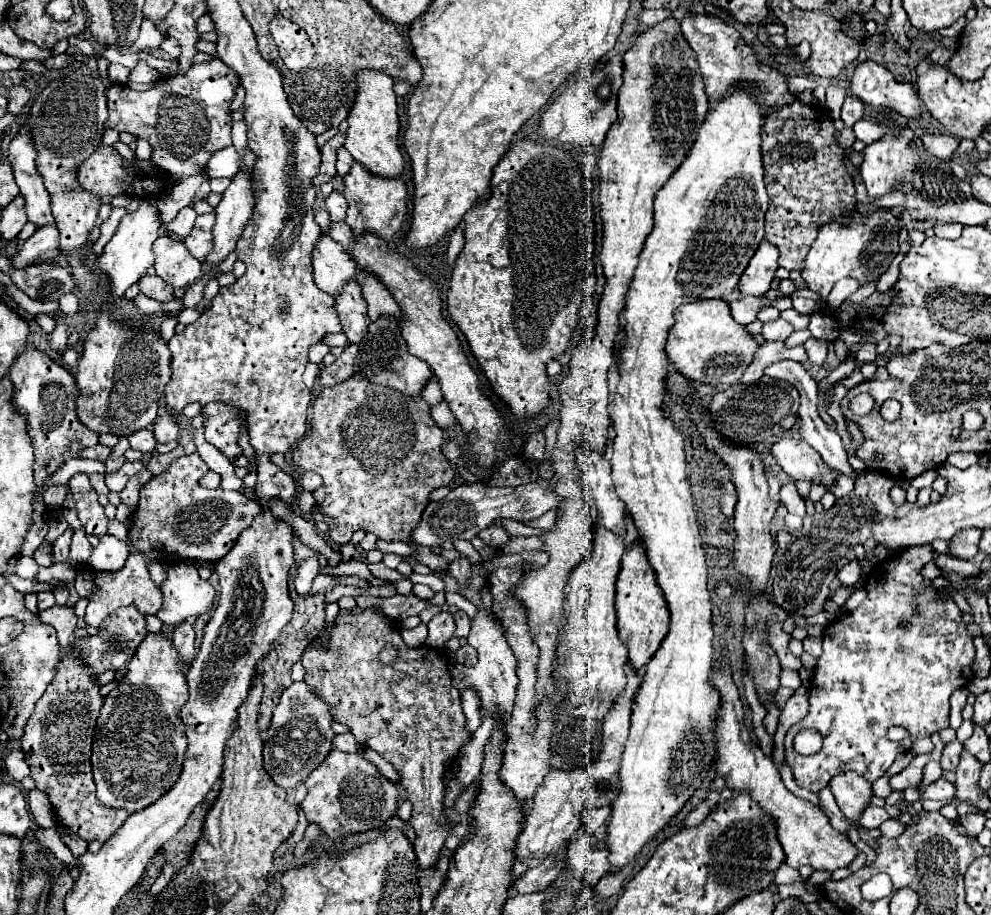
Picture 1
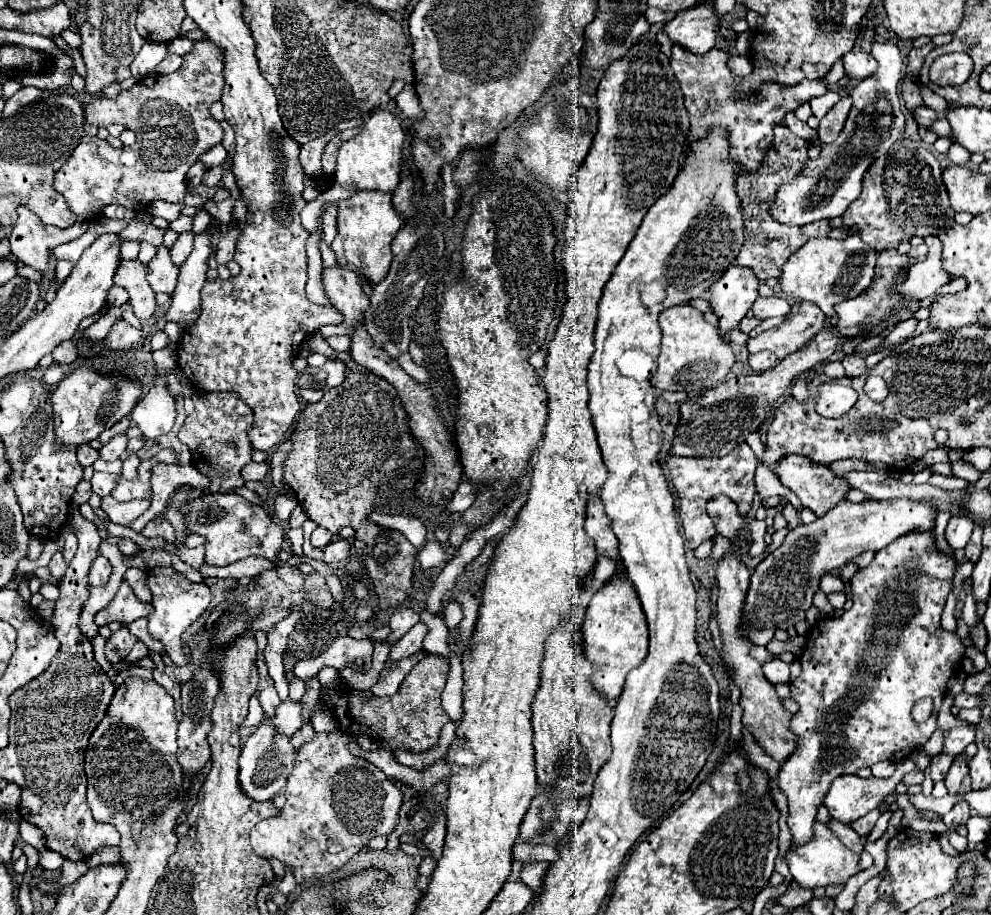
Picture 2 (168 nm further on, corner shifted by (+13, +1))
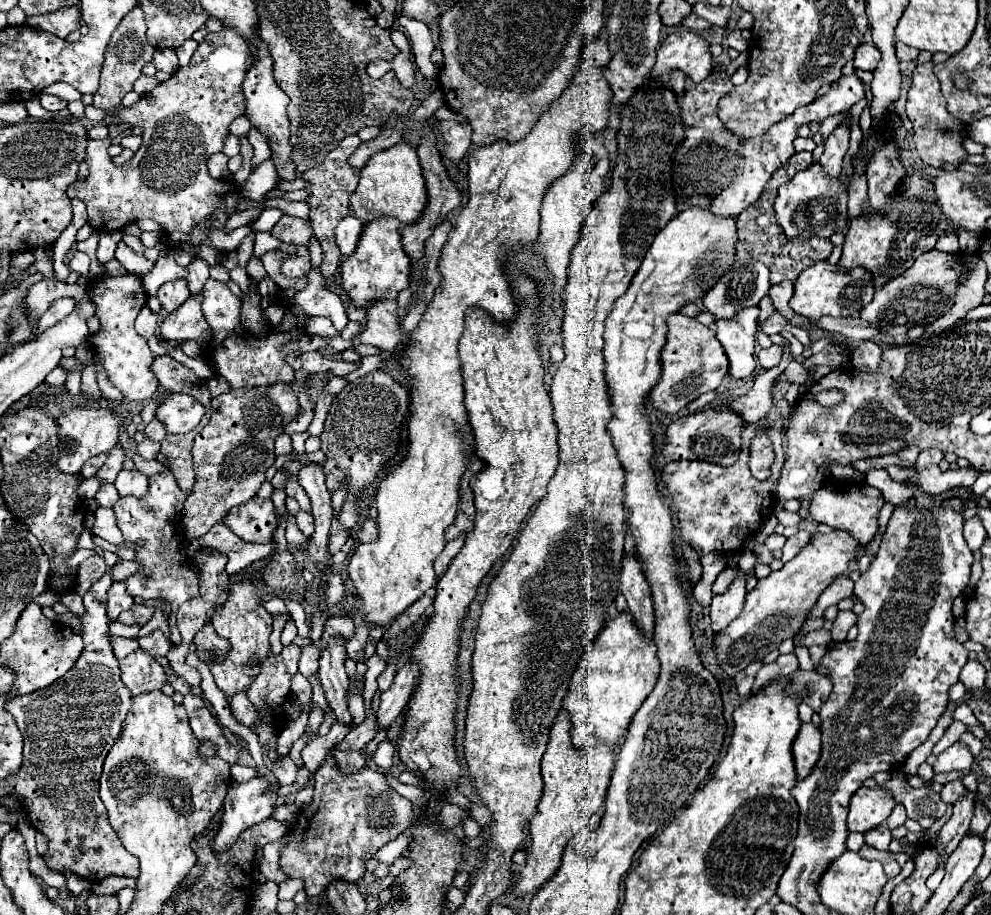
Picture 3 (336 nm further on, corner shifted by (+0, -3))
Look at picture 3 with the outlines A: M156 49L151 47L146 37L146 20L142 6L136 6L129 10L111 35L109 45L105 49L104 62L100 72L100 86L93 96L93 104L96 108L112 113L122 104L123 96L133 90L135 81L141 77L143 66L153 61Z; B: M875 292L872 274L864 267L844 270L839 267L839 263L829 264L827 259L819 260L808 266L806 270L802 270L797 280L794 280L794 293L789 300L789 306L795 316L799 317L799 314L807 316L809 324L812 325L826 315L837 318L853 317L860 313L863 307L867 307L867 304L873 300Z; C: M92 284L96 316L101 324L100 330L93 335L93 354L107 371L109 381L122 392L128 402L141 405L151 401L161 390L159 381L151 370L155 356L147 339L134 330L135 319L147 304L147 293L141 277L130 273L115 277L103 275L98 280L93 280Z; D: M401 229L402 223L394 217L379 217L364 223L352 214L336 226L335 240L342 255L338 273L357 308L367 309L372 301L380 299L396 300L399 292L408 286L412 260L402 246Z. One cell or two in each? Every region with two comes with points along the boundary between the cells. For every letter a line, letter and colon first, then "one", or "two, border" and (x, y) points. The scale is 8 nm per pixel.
A: one
B: one
C: one
D: two, border (364, 223), (354, 249), (342, 257)

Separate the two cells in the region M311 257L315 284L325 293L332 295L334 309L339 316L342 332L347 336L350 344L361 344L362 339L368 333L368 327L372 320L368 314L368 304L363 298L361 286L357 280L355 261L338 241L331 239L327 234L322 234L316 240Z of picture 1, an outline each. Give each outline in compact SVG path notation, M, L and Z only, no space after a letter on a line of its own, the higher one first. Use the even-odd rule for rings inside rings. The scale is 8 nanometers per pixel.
M327 234L316 240L311 257L315 284L325 293L334 296L345 282L357 279L355 261L338 241Z
M348 280L332 296L334 309L339 316L342 332L350 344L361 344L372 323L368 314L368 304L362 295L358 280Z

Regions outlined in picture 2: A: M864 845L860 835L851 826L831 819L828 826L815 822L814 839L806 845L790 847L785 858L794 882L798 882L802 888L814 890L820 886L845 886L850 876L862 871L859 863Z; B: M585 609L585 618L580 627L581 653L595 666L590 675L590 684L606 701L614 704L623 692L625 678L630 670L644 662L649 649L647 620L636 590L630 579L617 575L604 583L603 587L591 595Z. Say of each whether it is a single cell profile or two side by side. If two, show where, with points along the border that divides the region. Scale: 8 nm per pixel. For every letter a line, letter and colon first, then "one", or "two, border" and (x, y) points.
A: two, border (828, 826), (828, 829), (843, 844), (859, 855)
B: one

